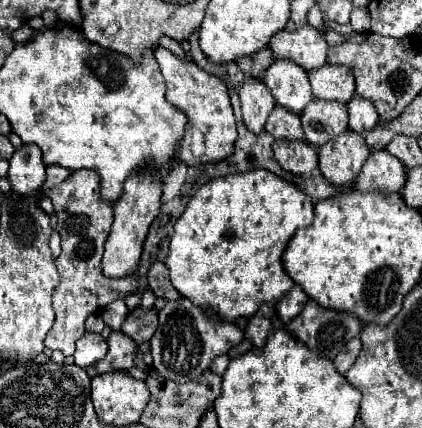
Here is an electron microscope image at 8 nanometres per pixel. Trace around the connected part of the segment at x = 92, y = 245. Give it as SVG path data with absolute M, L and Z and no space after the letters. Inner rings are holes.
M76 170L50 190L50 200L54 204L58 224L56 230L62 236L62 254L56 258L56 268L60 274L60 284L52 294L52 304L56 312L56 322L48 332L44 344L50 350L60 350L64 356L76 352L76 340L84 336L84 322L90 314L98 314L116 298L124 298L128 292L136 292L136 276L128 278L106 278L100 270L104 242L112 226L112 208L100 200L100 178L94 170Z

